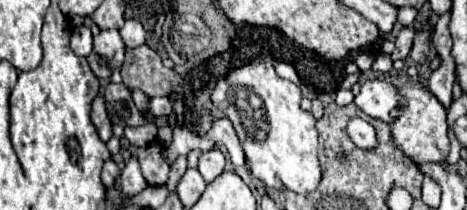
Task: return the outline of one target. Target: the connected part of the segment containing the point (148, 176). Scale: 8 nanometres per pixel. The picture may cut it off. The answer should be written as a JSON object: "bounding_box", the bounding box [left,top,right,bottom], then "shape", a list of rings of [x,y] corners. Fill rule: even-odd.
{"bounding_box":[137,142,169,186],"shape":[[[153,142],[147,148],[137,148],[137,158],[141,162],[141,172],[143,178],[147,180],[149,186],[163,186],[169,176],[169,166],[161,158],[161,144]]]}

